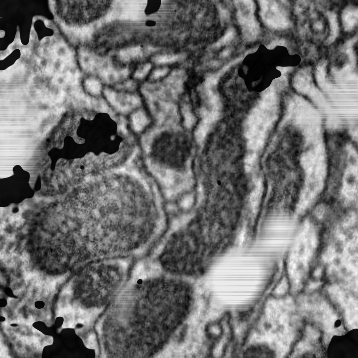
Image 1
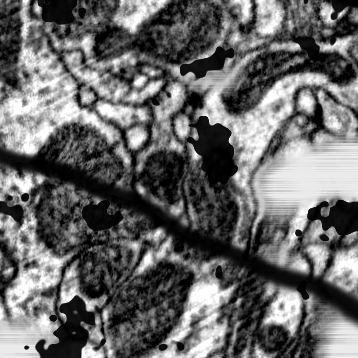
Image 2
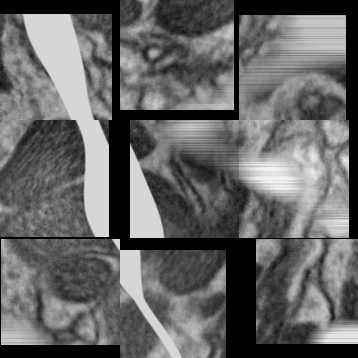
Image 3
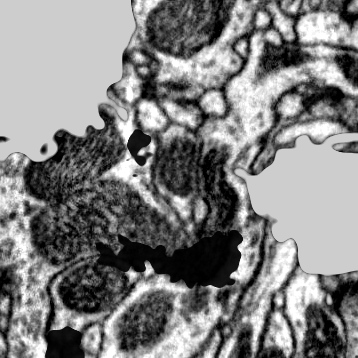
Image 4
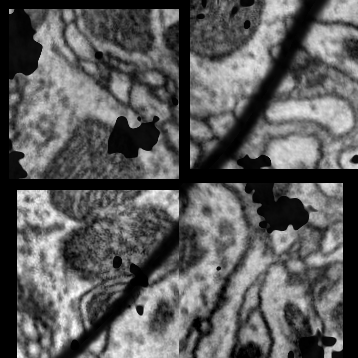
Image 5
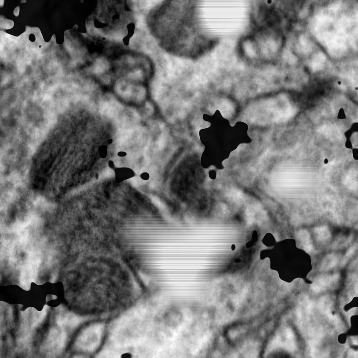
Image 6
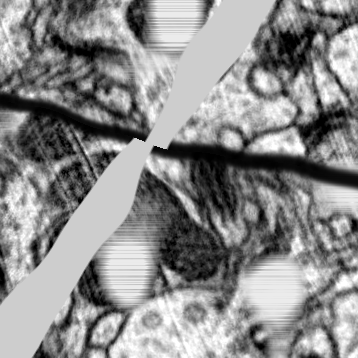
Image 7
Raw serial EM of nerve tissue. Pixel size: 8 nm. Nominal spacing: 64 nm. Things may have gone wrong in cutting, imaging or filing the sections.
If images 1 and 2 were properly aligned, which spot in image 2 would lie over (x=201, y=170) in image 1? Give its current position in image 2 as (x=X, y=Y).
(x=192, y=190)

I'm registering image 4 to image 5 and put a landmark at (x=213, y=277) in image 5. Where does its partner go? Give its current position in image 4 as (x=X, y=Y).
(x=240, y=283)

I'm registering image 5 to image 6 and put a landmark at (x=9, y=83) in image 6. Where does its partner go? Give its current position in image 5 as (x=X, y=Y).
(x=23, y=96)

